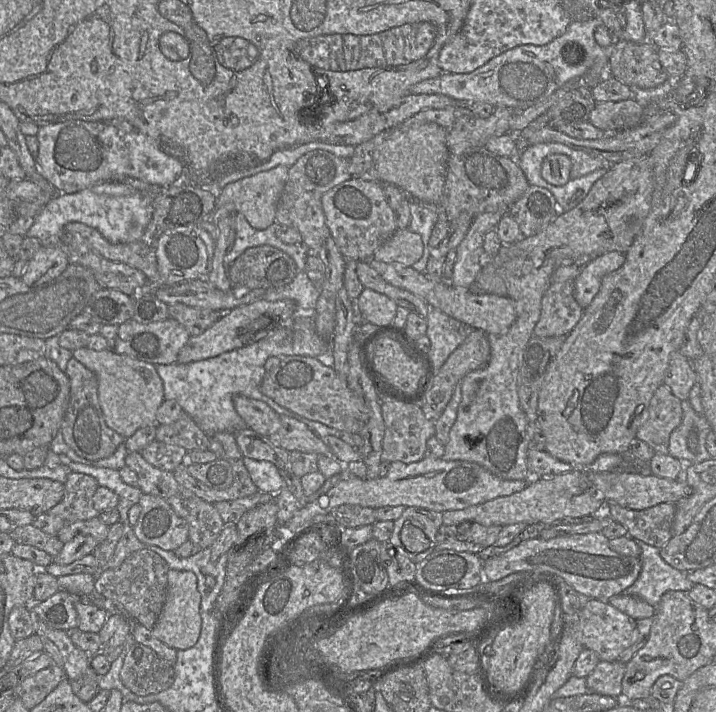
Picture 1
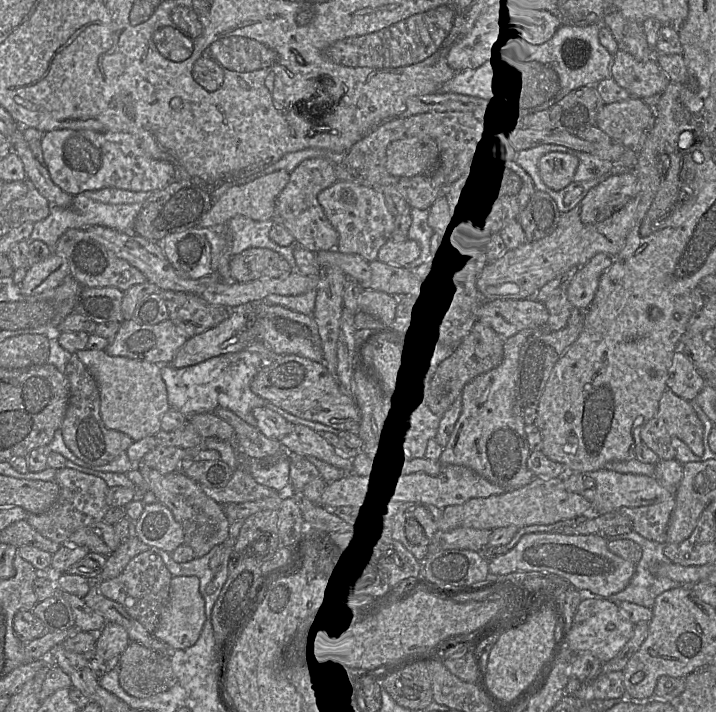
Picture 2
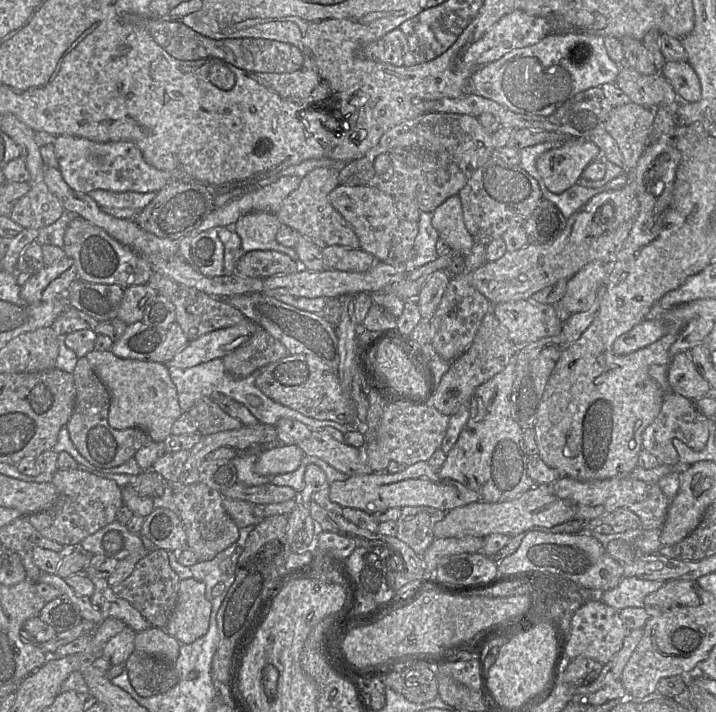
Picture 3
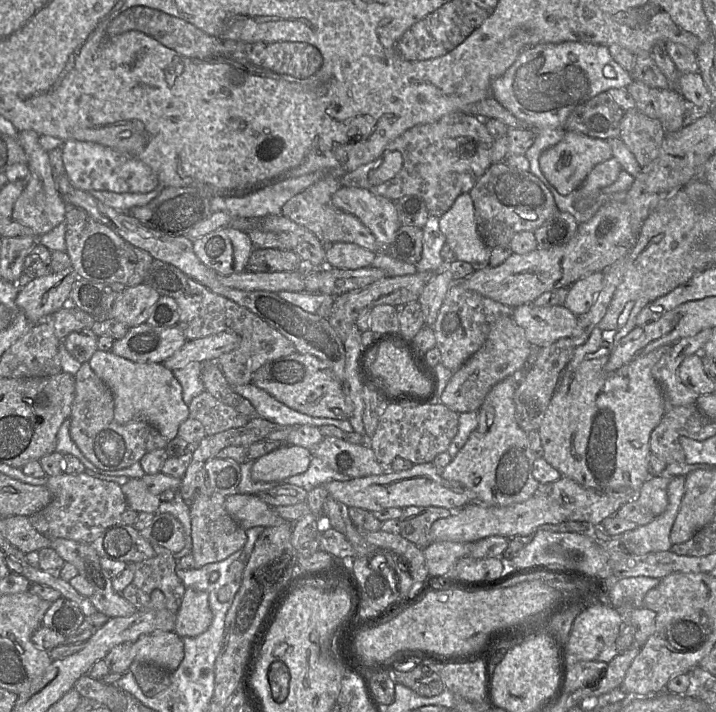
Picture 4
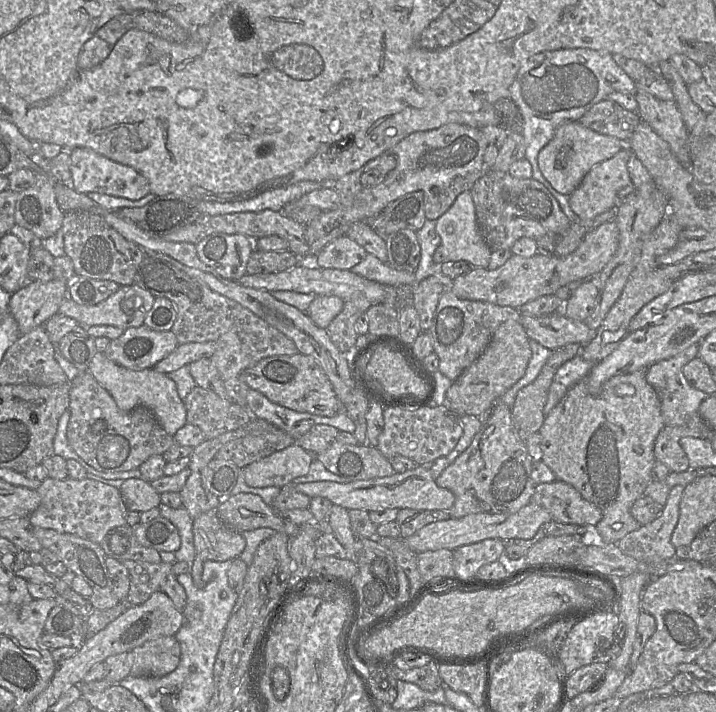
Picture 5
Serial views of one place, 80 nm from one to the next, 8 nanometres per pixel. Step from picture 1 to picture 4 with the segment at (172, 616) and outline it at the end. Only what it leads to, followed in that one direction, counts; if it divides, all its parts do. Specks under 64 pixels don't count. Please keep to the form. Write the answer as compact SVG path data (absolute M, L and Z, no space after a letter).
M186 588L181 606L176 614L174 632L182 637L197 637L213 621L209 595L204 591Z

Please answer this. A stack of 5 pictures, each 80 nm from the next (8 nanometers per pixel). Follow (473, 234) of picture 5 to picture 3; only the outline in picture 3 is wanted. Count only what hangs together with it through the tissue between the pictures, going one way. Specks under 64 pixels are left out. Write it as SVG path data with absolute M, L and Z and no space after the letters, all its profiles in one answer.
M458 195L447 198L432 212L431 224L456 254L467 255L475 244L465 226Z

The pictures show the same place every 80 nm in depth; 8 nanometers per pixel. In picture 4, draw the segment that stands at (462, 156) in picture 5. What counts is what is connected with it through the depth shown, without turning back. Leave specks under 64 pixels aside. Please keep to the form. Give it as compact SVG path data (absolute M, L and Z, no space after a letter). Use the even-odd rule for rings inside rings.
M462 112L450 113L436 122L420 124L408 129L388 143L375 160L346 172L339 179L339 183L342 187L367 189L374 195L392 201L406 195L421 196L429 215L439 218L451 208L459 195L469 193L492 164L493 140L483 119ZM391 151L399 151L402 154L401 170L395 177L382 184L370 184L368 173L377 168Z

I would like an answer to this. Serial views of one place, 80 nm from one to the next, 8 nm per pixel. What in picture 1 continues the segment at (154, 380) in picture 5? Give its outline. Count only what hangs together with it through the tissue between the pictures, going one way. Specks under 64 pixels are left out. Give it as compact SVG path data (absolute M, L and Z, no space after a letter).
M83 347L73 351L73 357L92 371L97 377L99 402L108 427L124 438L129 438L138 429L156 424L157 410L165 398L163 381L154 364L129 355L117 354L109 348L96 351L88 347Z

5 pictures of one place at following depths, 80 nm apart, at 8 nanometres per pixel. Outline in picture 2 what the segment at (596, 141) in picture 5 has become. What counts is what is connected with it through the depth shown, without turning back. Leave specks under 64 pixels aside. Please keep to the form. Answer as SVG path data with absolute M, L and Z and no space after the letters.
M549 152L539 161L539 173L549 188L559 191L574 181L578 164L579 159L575 153Z

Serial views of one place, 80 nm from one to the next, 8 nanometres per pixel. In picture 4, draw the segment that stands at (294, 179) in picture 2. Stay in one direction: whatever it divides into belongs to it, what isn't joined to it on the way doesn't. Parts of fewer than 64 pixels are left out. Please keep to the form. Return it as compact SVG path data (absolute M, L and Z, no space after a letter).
M334 177L321 179L306 190L290 198L283 205L281 215L311 231L326 247L336 242L347 242L357 244L358 246L375 253L380 252L380 246L378 245L375 236L356 216L339 210L332 205L332 194L341 187L339 180Z

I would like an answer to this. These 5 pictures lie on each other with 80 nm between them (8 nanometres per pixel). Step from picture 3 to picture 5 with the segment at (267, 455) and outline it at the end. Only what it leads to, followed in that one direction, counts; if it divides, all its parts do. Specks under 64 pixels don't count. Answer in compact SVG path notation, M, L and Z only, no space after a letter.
M294 443L293 445L274 452L268 457L264 457L256 462L251 463L250 465L246 466L244 468L244 475L245 475L245 482L248 486L250 487L256 487L256 488L264 488L264 487L283 487L286 484L291 483L291 481L297 477L304 476L309 472L310 465L313 461L313 455L318 455L318 454L313 454L304 448L302 448L300 445L297 443Z

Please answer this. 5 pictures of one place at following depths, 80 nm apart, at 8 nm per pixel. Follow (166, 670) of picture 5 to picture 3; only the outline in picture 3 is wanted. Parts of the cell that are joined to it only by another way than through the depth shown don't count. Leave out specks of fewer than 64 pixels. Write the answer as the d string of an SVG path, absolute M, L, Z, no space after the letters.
M149 627L136 633L135 650L175 663L181 643L167 634L165 629Z

